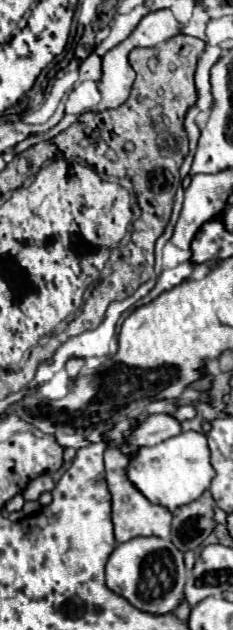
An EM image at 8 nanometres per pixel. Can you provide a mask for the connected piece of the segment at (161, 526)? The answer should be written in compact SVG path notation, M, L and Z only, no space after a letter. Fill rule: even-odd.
M122 418L110 432L106 432L104 440L110 440L108 450L104 452L104 466L106 466L106 482L108 492L112 496L112 524L114 524L114 538L116 542L128 542L136 536L158 536L158 538L170 538L170 522L172 514L156 504L150 504L126 478L126 464L130 462L130 456L124 456L118 452L118 446L124 442L126 436L132 432L132 420Z

